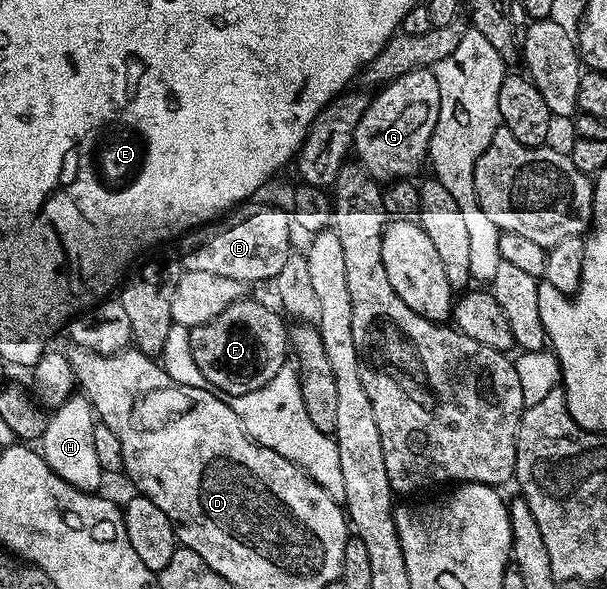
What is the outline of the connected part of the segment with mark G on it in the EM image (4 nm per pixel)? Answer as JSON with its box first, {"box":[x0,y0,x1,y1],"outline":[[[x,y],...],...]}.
{"box":[353,68,441,182],"outline":[[[417,68],[382,85],[368,103],[353,137],[353,152],[363,169],[380,182],[414,177],[431,151],[433,130],[441,110],[441,90],[430,68]]]}

